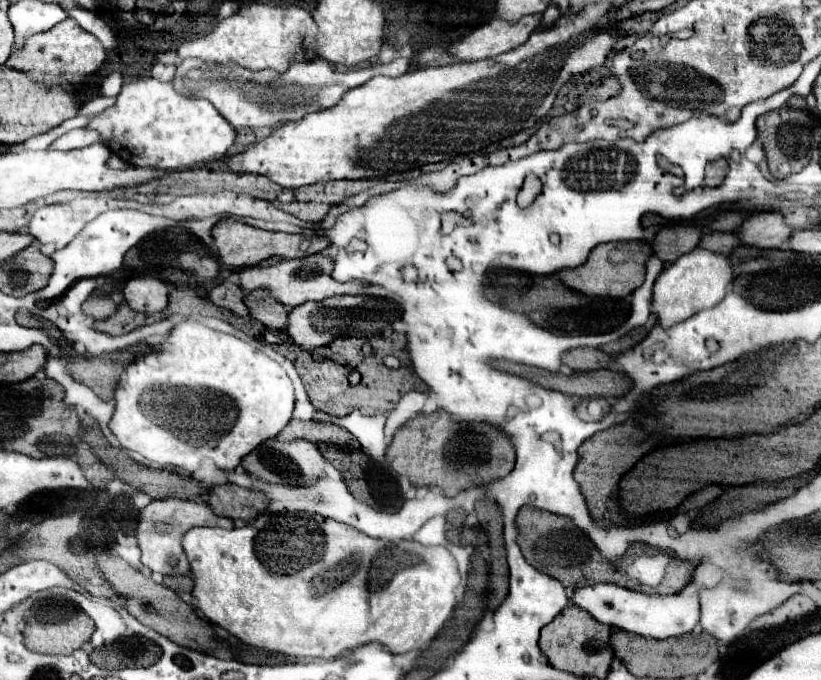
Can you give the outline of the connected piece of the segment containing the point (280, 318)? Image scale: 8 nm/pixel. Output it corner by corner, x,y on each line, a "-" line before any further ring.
246,294
246,306
250,308
250,314
262,322
268,328
284,328
286,326
286,316
288,316
288,308
282,306
280,302
276,302
272,296
264,298
264,302
256,304
254,294

